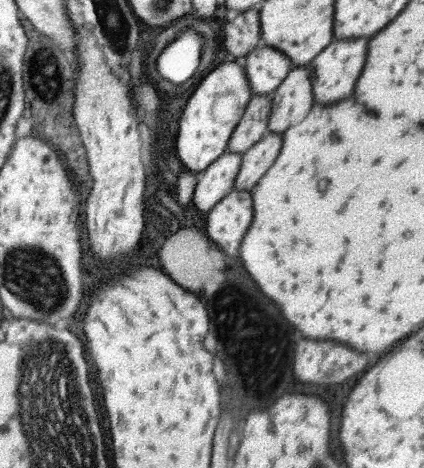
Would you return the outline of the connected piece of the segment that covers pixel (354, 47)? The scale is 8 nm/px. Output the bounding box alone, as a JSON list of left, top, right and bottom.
[309,38,367,105]

